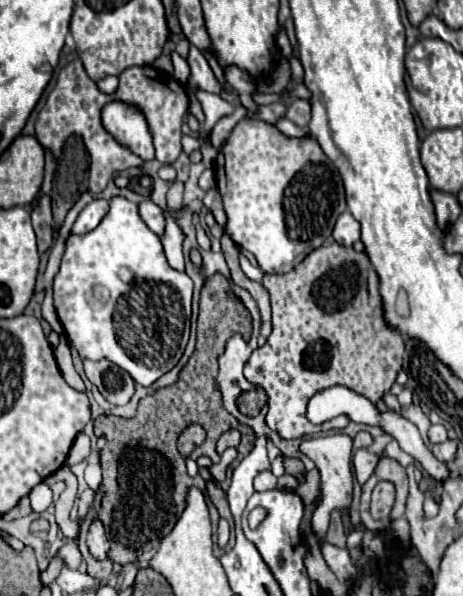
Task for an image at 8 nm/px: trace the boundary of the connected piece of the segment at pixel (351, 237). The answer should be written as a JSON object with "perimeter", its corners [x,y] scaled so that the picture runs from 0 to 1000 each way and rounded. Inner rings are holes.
{"perimeter":[[[743,354],[717,388],[717,398],[734,408],[734,411],[760,411],[778,401],[778,374],[756,361],[756,354]]]}

